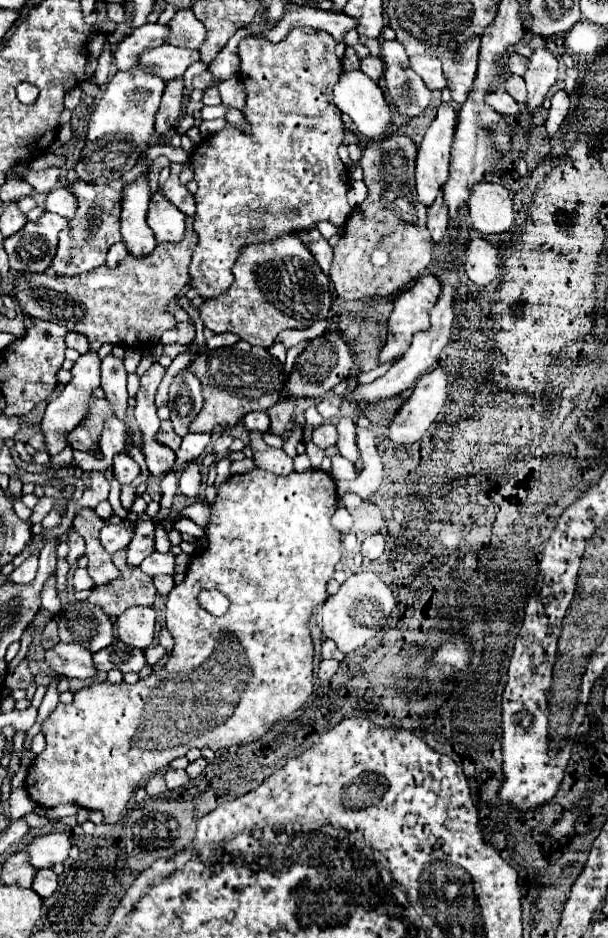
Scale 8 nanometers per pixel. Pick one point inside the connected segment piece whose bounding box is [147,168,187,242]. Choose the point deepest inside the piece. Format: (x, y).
(168, 223)

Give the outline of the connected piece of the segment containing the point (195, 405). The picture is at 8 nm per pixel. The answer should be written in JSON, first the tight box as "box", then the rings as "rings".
{"box":[169,370,203,436],"rings":[[[181,370],[169,388],[169,410],[171,410],[171,422],[179,436],[189,434],[189,424],[199,416],[203,408],[203,396],[199,380],[189,374],[187,370]]]}

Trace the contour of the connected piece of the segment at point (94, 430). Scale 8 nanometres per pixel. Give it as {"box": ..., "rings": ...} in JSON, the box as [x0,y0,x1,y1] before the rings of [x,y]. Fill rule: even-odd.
{"box":[69,398,113,452],"rings":[[[93,398],[93,412],[89,412],[89,420],[85,420],[85,424],[79,424],[77,432],[69,434],[69,444],[75,450],[83,452],[99,450],[103,424],[109,416],[113,416],[109,402],[105,398]]]}

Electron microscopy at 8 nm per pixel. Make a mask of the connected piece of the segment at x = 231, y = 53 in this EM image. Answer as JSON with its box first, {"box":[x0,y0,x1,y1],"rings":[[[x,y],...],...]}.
{"box":[209,30,251,80],"rings":[[[237,30],[233,34],[233,38],[227,42],[227,46],[217,54],[217,58],[209,64],[209,74],[213,80],[229,80],[229,78],[235,78],[239,74],[239,56],[237,56],[237,42],[247,36],[251,32],[247,30]]]}

